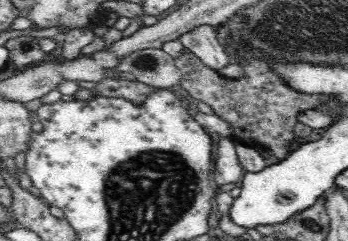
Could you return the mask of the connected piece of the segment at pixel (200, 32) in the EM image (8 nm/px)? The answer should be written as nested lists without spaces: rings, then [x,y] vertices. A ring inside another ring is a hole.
[[[197,27],[185,35],[179,37],[179,41],[195,53],[199,65],[203,69],[215,71],[223,75],[227,67],[231,67],[229,55],[223,51],[223,45],[219,45],[219,39],[215,37],[215,27]]]

